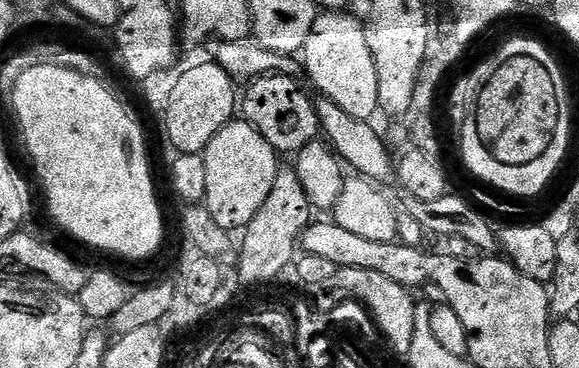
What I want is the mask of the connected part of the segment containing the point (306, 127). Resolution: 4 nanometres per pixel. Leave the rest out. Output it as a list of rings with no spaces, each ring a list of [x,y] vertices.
[[[273,74],[258,76],[242,92],[242,116],[277,153],[295,154],[300,152],[310,141],[321,135],[320,119],[316,113],[313,97],[308,97],[300,89],[299,79]]]

